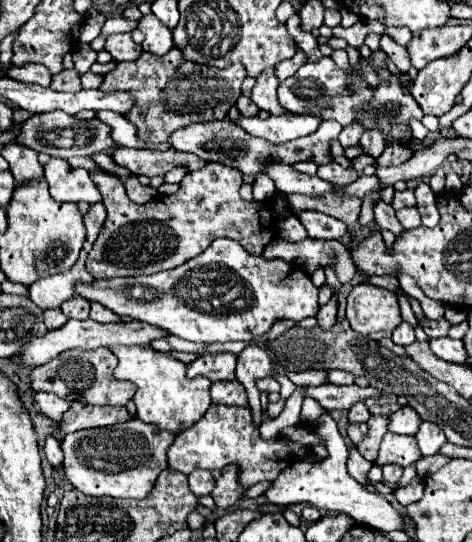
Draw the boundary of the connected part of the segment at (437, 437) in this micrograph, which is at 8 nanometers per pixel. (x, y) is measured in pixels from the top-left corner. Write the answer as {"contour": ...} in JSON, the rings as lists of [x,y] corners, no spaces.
{"contour":[[[428,421],[422,423],[422,429],[416,433],[416,439],[418,439],[418,447],[422,449],[422,455],[436,455],[440,447],[446,443],[444,431]]]}

